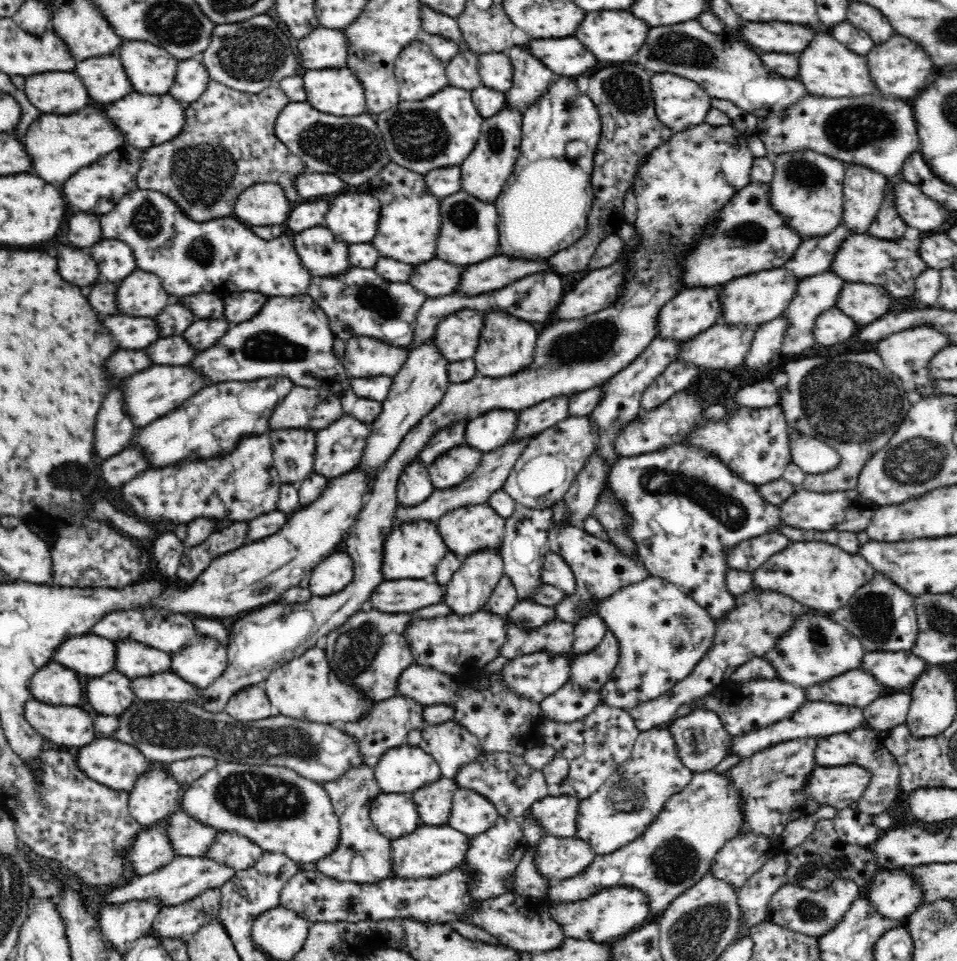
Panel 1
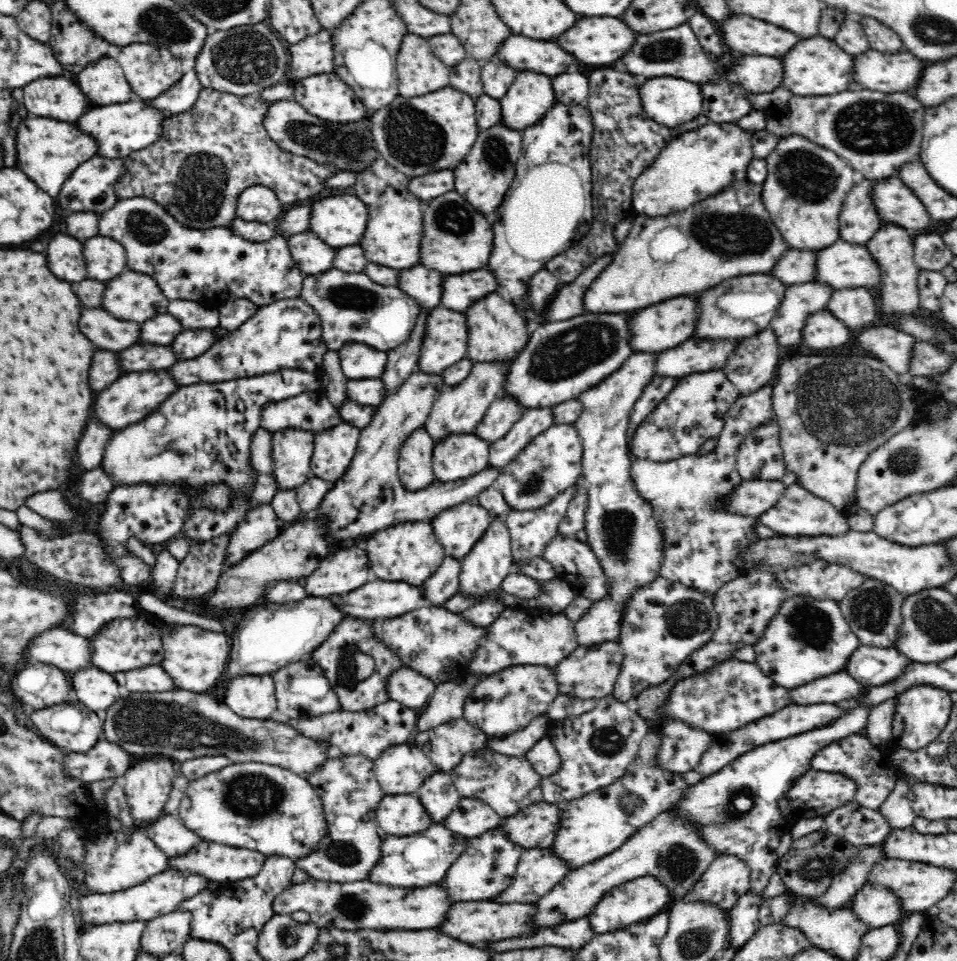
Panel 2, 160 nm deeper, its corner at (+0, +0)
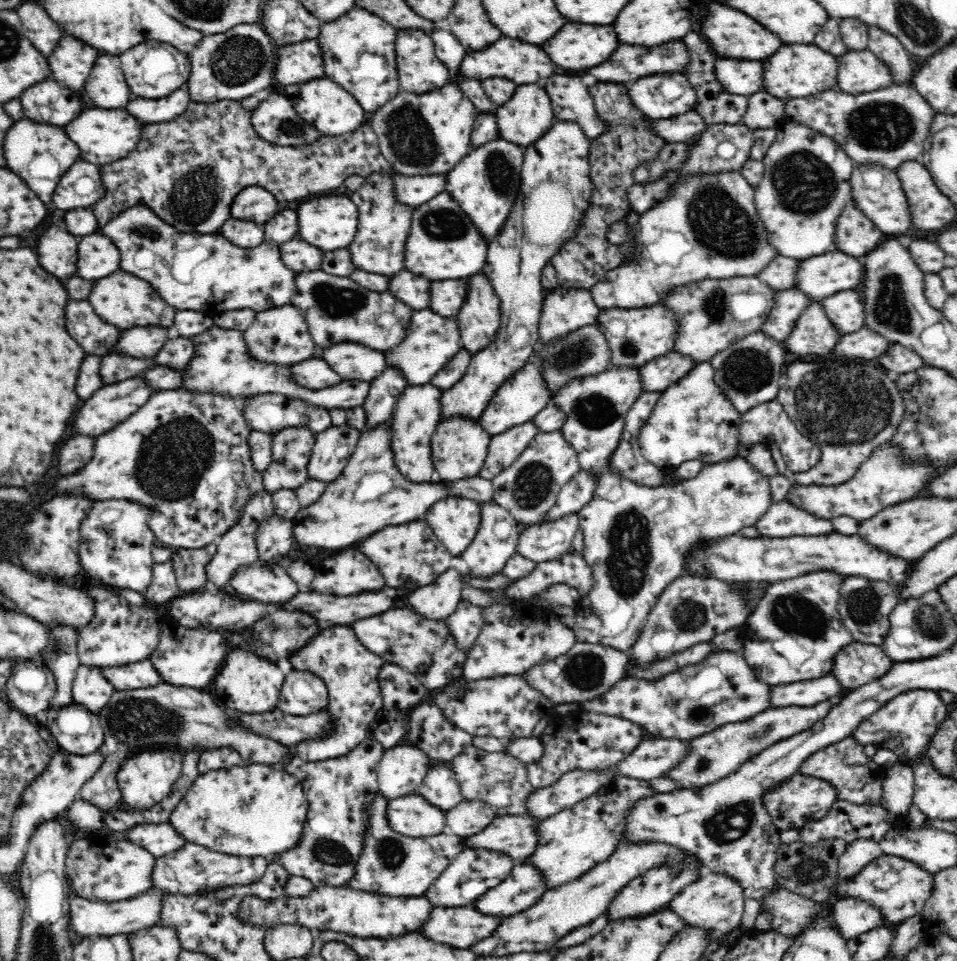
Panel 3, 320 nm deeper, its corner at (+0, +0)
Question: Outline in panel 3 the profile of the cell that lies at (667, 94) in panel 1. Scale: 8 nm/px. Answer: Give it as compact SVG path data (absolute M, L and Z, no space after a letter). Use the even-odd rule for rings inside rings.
M658 72L627 84L628 95L649 118L672 118L692 111L696 91L680 72Z

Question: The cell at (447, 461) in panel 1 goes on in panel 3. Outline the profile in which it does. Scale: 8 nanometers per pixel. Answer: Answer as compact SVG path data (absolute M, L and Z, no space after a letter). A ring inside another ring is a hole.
M446 416L438 422L430 442L436 476L444 480L460 480L460 478L476 476L484 466L491 436L484 430L479 419Z

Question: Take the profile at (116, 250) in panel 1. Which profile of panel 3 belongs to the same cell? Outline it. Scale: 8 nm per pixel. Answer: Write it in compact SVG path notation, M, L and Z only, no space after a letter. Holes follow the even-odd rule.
M82 236L78 246L78 272L84 280L110 276L120 266L120 251L106 236Z

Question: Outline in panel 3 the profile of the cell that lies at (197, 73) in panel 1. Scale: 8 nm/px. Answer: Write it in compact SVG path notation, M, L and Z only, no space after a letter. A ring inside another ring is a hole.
M184 85L164 98L132 98L125 108L144 125L156 124L178 118L190 101L188 87Z

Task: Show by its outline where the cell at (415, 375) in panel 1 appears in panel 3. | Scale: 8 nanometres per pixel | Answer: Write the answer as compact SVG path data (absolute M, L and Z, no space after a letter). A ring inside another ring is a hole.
M389 422L369 431L361 431L360 440L343 473L327 483L322 496L302 507L292 520L295 546L344 548L382 526L424 519L432 504L451 496L442 483L434 483L434 480L427 484L415 483L398 470L394 453L391 452L391 432L388 430Z

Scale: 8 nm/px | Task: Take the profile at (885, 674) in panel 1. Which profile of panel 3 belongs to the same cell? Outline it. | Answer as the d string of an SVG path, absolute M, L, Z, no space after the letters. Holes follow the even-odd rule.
M858 641L846 644L834 658L832 674L844 688L858 688L870 680L884 676L893 662L882 651L880 645L869 645Z

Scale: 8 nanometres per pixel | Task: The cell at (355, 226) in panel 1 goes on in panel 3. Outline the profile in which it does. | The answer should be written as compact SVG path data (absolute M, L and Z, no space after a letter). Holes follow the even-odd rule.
M324 196L312 202L304 202L296 212L300 222L298 236L322 252L346 248L358 230L358 209L346 196Z

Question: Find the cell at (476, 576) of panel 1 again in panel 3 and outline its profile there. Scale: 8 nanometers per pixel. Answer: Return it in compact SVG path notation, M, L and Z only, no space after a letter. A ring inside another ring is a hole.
M494 500L481 503L481 519L478 532L470 546L461 554L467 562L469 574L475 578L482 576L494 576L501 572L504 564L514 556L519 540L519 524L511 513L506 511L503 506L496 504Z

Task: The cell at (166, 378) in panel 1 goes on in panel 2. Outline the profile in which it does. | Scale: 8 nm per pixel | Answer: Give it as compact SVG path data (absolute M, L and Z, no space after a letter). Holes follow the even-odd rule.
M166 369L140 373L130 372L126 376L122 376L120 380L116 380L114 384L110 384L106 390L98 392L94 416L104 426L118 430L118 428L140 422L144 416L160 407L160 404L163 404L164 400L168 399L168 396L176 393L178 388Z

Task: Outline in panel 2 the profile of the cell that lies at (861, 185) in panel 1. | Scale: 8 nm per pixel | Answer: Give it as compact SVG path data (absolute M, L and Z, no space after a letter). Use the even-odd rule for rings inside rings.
M858 177L857 183L848 192L839 214L839 236L844 242L850 244L866 244L882 226L882 222L874 205L872 205L872 186L876 180Z

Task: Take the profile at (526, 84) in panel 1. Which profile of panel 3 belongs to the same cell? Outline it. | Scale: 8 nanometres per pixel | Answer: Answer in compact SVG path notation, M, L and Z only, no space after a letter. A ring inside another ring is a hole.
M536 84L518 85L513 97L495 112L499 136L514 143L520 148L526 148L530 143L536 142L555 123L553 108L548 93Z

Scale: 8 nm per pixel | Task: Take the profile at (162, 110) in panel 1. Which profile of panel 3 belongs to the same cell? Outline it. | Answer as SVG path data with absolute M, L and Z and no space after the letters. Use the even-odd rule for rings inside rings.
M96 108L82 112L76 120L72 120L72 124L64 128L64 132L68 132L70 140L80 146L79 159L100 167L128 156L128 152L132 152L140 140L140 128L143 125L136 117L130 115L126 108L118 110Z

